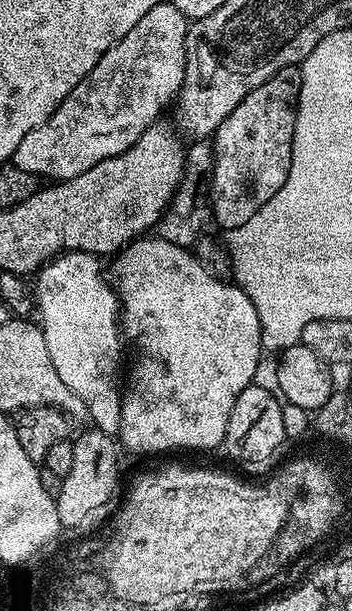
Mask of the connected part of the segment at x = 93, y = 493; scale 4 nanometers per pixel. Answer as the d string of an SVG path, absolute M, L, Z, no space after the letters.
M95 429L87 430L72 439L74 458L70 473L60 481L60 492L54 496L58 521L66 529L97 529L108 523L118 507L116 490L120 487L120 459L116 456L117 440Z

